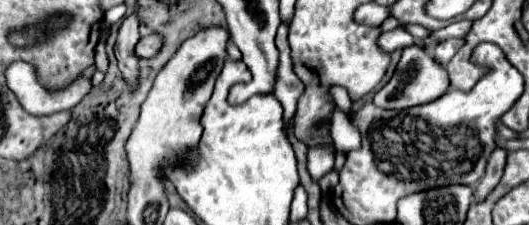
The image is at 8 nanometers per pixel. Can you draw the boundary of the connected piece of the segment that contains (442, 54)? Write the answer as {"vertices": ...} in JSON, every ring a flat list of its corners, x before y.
{"vertices":[[456,38,444,40,440,46,436,46,436,48,432,50,432,56,434,56,434,60,436,60,440,66,446,66,446,64,452,60,452,56,458,52,460,46,462,46,462,38,460,38,460,40,456,40]]}

